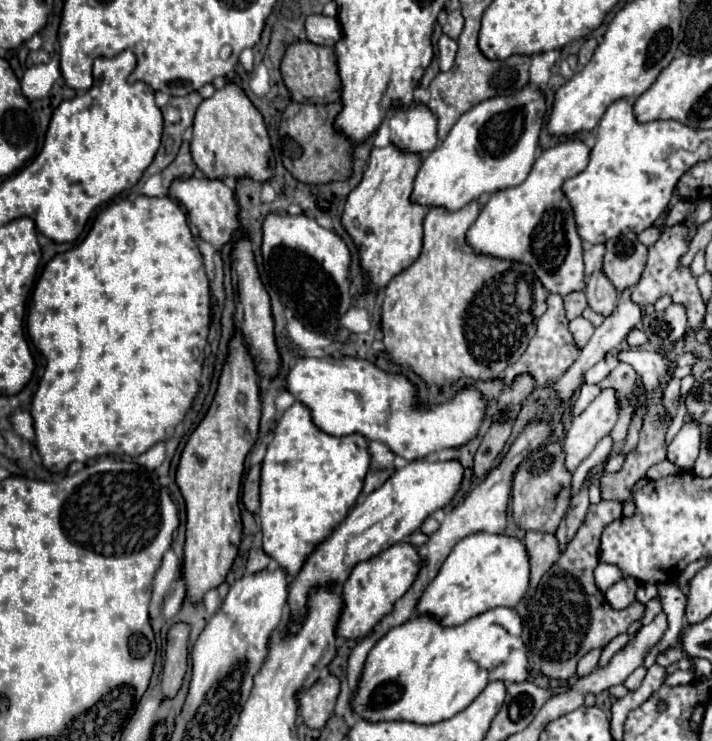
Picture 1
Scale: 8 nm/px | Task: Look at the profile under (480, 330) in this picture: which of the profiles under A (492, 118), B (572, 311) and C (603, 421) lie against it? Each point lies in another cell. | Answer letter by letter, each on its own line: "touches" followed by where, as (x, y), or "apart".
A: touches (454, 210)
B: apart
C: apart

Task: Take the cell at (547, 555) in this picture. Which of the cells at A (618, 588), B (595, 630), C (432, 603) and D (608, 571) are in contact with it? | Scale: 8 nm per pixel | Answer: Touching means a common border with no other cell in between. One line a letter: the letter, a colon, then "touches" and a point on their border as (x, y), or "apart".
A: apart
B: touches (548, 570)
C: touches (530, 562)
D: apart

